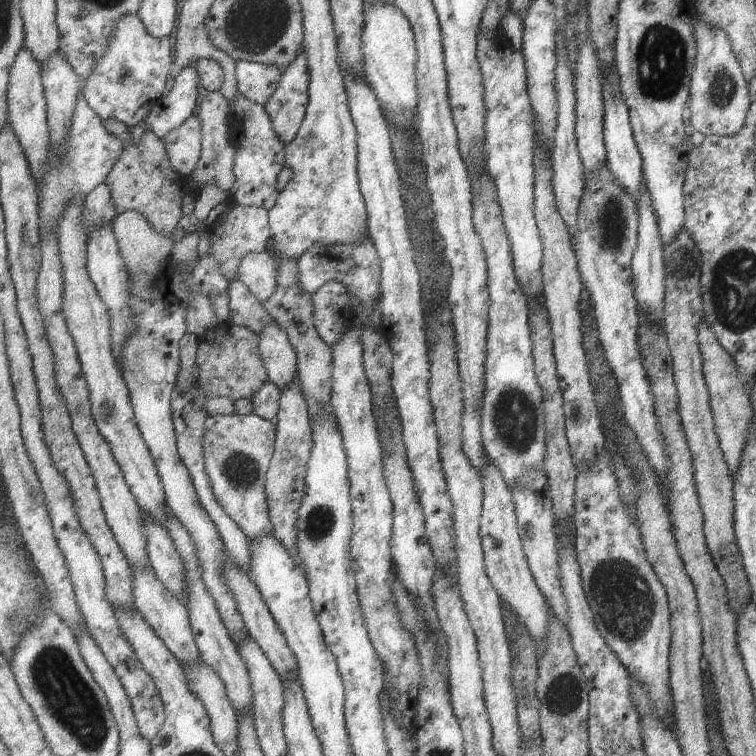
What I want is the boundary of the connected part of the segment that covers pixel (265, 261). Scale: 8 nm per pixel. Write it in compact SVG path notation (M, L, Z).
M267 251L251 252L241 258L237 281L248 285L253 296L264 305L279 288L279 264Z

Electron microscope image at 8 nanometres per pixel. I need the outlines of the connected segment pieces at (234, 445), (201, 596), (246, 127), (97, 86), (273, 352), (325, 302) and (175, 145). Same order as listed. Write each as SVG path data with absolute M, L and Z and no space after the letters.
M233 412L230 415L208 415L205 430L207 472L221 508L239 524L250 541L273 534L265 482L276 451L276 423L255 413L240 415Z
M169 508L167 509L167 529L181 554L181 558L185 560L187 590L189 590L189 604L186 607L189 609L192 629L201 652L200 658L209 664L223 680L229 700L237 711L238 721L241 722L241 718L245 718L249 712L254 712L253 708L255 708L255 704L253 704L253 700L255 700L253 698L255 696L253 694L253 682L251 676L249 676L247 664L245 664L245 660L243 660L235 641L231 640L228 628L225 628L223 618L221 618L221 613L217 608L217 602L211 596L209 588L207 588L207 584L203 580L203 564L201 564L201 560L197 556L197 550L195 550L197 546L193 542L193 537L189 534L189 530L185 528L185 524Z
M241 92L229 102L231 142L237 150L235 158L235 182L231 189L231 201L246 207L261 207L269 211L276 206L280 190L277 188L279 174L285 167L286 144L277 136L267 109L245 98Z
M127 14L123 20L119 20L115 24L115 30L113 30L113 36L111 36L111 42L107 46L105 56L97 62L93 74L84 80L82 91L85 100L103 120L115 119L130 127L139 126L141 122L148 118L157 103L162 100L161 96L165 92L167 78L171 74L171 66L173 66L174 60L175 56L173 56L169 38L163 38L163 40L153 38L145 30L145 25L141 22L139 14Z
M267 322L265 330L258 334L260 337L261 358L268 369L268 376L273 384L277 385L280 390L287 390L298 377L298 356L296 349L292 345L288 332L281 328L277 322Z
M326 282L312 294L314 324L329 346L337 344L339 338L357 324L348 292L341 282Z
M191 116L183 126L175 128L173 132L169 132L165 138L160 138L165 142L165 148L169 153L169 160L172 167L176 169L180 174L184 174L186 177L191 177L197 165L200 163L202 155L202 124L199 116Z

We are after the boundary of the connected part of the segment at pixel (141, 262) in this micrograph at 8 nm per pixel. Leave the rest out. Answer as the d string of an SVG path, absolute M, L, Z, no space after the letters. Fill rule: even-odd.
M137 210L127 211L116 217L113 223L115 236L121 250L121 254L125 259L126 265L131 268L131 272L135 274L135 294L141 300L157 300L157 292L151 290L157 284L155 278L159 274L159 262L163 262L172 250L175 248L175 239L171 236L163 236L161 232L157 232L145 216Z

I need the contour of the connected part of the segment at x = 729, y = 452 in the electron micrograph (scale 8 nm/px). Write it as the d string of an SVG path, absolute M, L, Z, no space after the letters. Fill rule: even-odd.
M703 316L699 320L696 328L696 341L702 360L702 375L705 386L708 390L709 408L716 432L718 445L722 452L723 460L727 466L729 475L735 474L741 458L741 450L745 444L745 436L749 430L749 424L753 421L754 412L749 400L747 386L739 382L737 378L737 368L733 357L725 352L705 322Z

